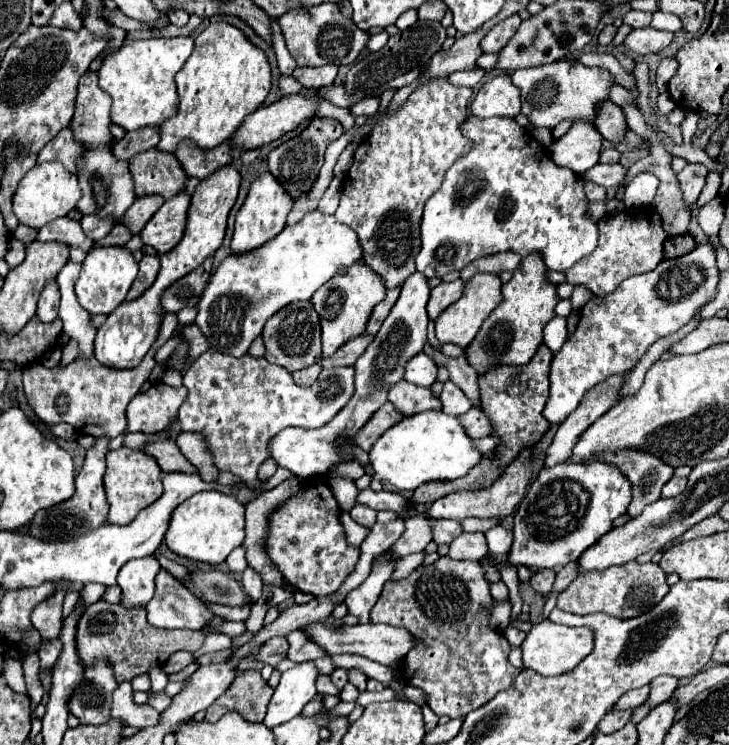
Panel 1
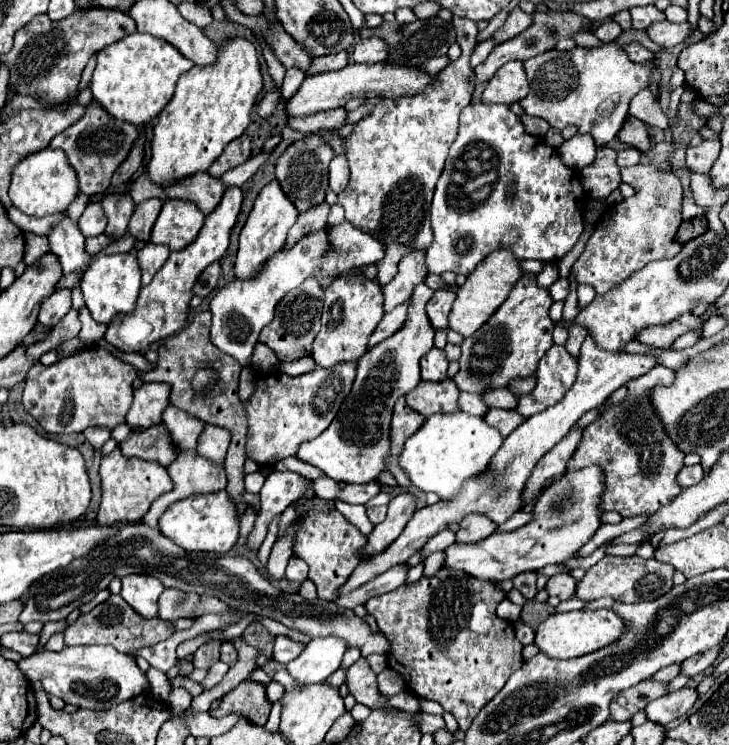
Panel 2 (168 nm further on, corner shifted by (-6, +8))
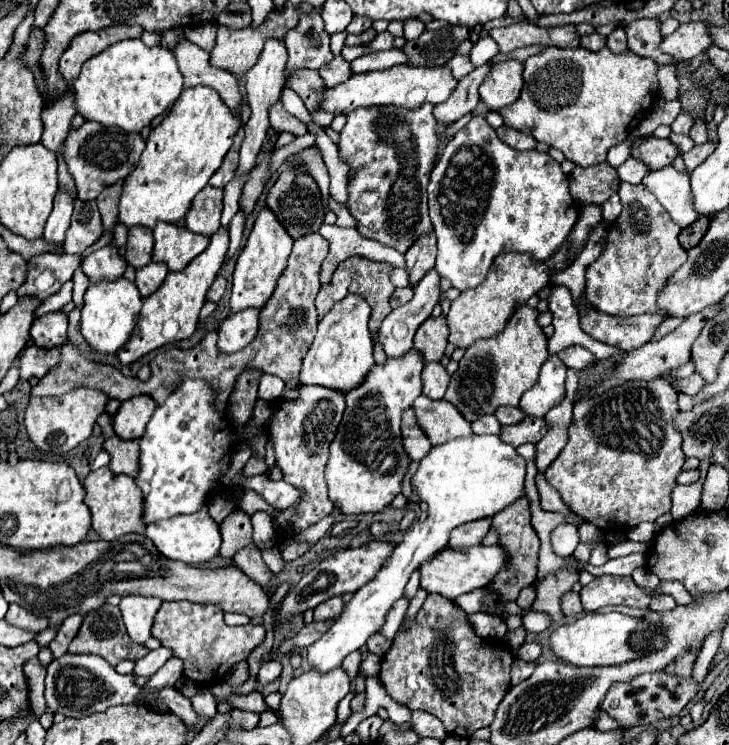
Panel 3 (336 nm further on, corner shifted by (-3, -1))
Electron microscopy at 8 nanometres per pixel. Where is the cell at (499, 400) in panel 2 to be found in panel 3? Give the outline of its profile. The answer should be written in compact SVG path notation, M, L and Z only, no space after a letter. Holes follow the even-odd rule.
M498 408L496 412L494 412L494 416L496 416L496 420L500 422L500 424L516 424L516 422L520 422L522 418L524 418L524 414L520 412L520 408Z

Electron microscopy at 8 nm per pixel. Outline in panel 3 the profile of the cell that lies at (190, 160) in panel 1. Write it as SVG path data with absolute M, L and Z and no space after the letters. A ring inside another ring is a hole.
M240 128L240 132L236 132L234 136L234 144L228 150L228 156L224 156L224 164L216 170L216 176L212 176L210 184L216 188L224 188L238 172L238 160L240 160L240 144L244 140L244 130Z

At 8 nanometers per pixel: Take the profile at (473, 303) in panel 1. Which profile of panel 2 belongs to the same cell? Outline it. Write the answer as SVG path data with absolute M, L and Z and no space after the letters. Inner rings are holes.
M505 247L499 251L493 251L487 259L483 259L483 263L477 265L477 269L467 277L465 285L457 289L457 297L453 303L453 311L449 315L449 327L457 333L461 333L463 337L471 337L483 323L489 321L489 317L499 309L499 305L507 299L509 291L513 289L513 285L523 277L523 269L521 269L521 261L515 259L515 255L511 255L511 251L507 251Z

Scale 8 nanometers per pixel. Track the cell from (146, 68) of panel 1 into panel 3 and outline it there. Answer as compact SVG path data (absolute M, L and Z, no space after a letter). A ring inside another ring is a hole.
M140 38L116 42L104 52L86 60L80 76L72 84L72 90L76 92L76 110L84 116L84 120L94 120L104 126L118 126L126 132L140 132L144 126L150 126L156 116L164 114L176 102L182 88L182 74L178 70L174 54L162 46L148 48Z

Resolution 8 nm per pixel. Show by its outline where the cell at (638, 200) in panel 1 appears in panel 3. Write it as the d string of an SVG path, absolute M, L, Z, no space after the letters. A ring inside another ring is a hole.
M614 194L608 202L604 202L604 204L602 204L604 220L606 220L608 224L612 224L612 222L616 220L616 216L620 214L620 210L622 210L622 206L620 206L620 196L618 196L618 194Z

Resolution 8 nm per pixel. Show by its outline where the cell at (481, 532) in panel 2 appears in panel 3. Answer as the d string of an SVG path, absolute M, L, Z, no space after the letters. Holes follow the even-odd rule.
M492 518L476 520L472 524L460 524L460 528L454 528L450 534L450 548L470 548L476 544L482 544L486 532L492 526Z

